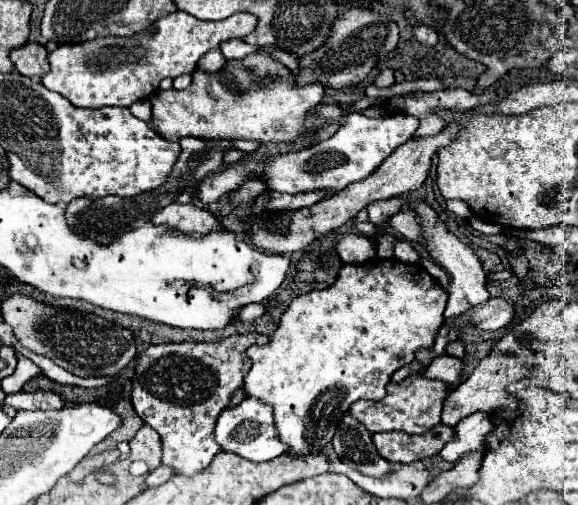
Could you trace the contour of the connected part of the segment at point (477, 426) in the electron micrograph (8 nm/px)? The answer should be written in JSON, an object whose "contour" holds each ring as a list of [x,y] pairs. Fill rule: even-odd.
{"contour":[[[476,412],[462,420],[462,424],[456,424],[456,440],[448,442],[440,456],[446,462],[458,462],[462,456],[470,452],[484,452],[484,440],[488,434],[494,432],[494,422],[488,414]]]}

